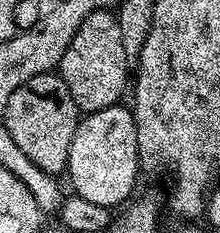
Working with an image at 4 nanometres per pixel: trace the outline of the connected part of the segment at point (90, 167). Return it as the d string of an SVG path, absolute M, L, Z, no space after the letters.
M118 104L85 114L78 121L75 136L71 136L67 179L73 185L72 193L83 200L91 200L91 204L116 208L120 202L128 203L134 197L137 174L137 133L132 109Z

